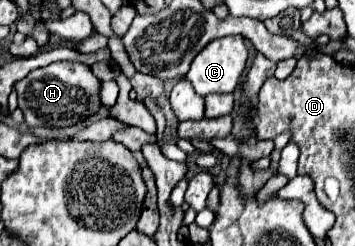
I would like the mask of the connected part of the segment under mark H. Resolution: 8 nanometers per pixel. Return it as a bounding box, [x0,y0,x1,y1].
[16,61,102,129]

